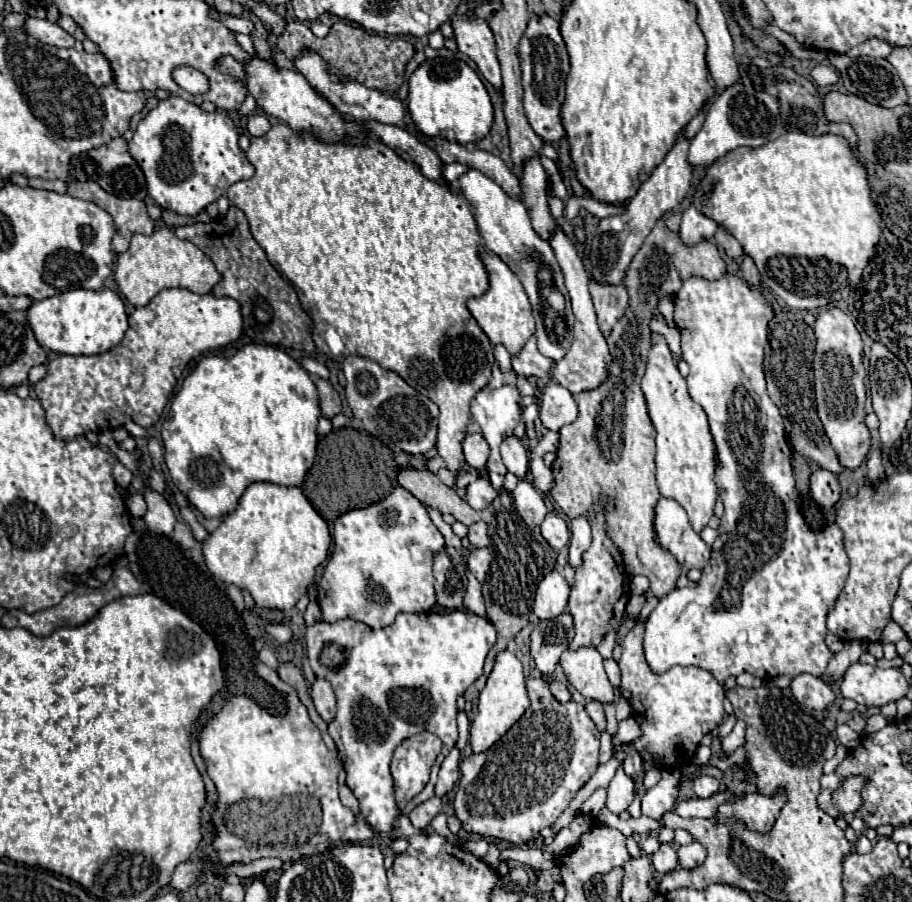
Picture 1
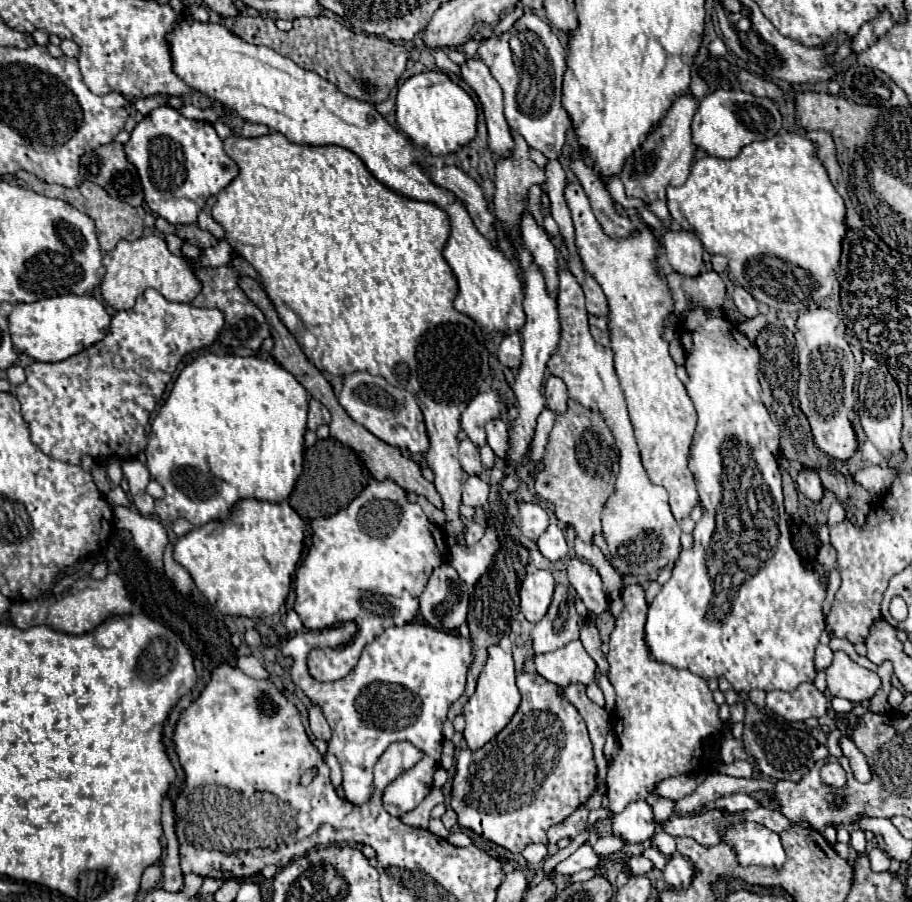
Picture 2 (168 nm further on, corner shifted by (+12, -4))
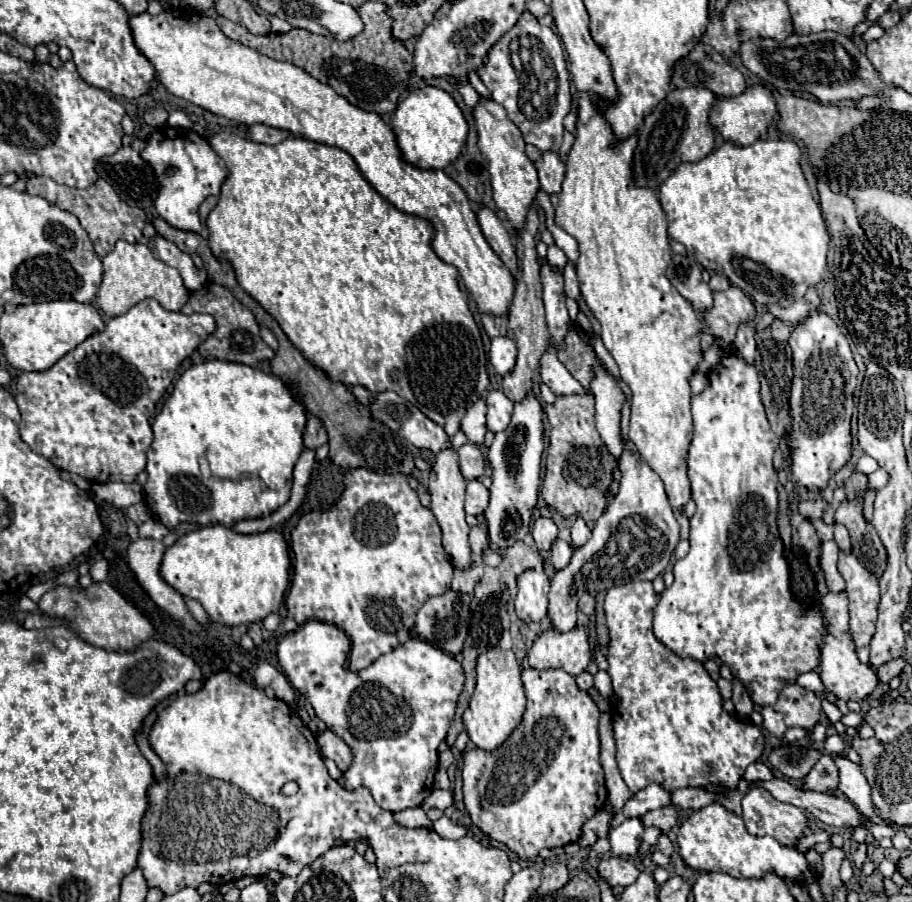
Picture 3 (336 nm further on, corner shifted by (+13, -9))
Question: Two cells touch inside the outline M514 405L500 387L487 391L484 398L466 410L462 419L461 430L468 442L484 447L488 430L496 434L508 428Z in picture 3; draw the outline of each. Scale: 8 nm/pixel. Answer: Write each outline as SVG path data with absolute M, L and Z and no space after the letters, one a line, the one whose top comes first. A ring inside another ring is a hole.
M494 388L486 392L484 400L487 405L487 428L493 433L504 431L508 428L513 414L515 402L508 399L501 388Z
M480 398L466 410L461 422L461 430L466 435L468 442L481 447L484 447L485 435L488 431L486 414L486 402L484 398Z

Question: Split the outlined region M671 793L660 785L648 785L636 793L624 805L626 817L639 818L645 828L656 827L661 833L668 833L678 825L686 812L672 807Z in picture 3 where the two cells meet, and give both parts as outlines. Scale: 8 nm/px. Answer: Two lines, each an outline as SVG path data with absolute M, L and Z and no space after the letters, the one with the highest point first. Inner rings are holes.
M648 785L644 789L631 794L630 799L626 801L626 805L624 805L626 817L640 818L648 811L668 807L668 805L671 805L670 796L671 793L665 791L660 785Z
M661 807L661 809L655 809L653 811L648 811L645 815L640 817L640 821L645 828L656 827L661 833L668 833L670 829L675 825L678 825L686 812L677 807Z

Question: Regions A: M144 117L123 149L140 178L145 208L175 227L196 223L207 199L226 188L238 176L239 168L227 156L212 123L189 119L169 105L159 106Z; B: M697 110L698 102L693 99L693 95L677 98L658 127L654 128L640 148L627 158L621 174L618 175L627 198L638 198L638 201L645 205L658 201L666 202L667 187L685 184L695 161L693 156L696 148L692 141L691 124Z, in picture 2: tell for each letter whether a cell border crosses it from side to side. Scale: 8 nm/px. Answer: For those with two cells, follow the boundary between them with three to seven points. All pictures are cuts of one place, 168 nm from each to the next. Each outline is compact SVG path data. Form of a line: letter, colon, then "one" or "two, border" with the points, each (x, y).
A: one
B: one

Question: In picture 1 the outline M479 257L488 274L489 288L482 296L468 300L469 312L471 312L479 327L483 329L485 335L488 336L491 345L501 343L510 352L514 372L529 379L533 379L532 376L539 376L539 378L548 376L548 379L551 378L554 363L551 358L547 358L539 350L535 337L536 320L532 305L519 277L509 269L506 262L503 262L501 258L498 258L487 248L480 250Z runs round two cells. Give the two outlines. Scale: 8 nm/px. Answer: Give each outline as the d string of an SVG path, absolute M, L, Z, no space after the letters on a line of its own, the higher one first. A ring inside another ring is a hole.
M487 248L480 250L479 257L488 274L489 288L482 296L468 300L467 308L479 324L479 327L483 329L485 335L488 336L491 345L501 343L511 355L515 355L520 352L527 339L535 335L536 320L533 315L532 305L519 277L509 269L506 262L503 262L501 258L498 258L496 254L493 254Z
M533 335L527 339L520 352L511 355L511 365L513 365L512 370L518 375L526 376L529 379L533 379L532 376L539 376L539 378L548 376L549 379L554 363L551 358L541 354L537 345L537 338Z

